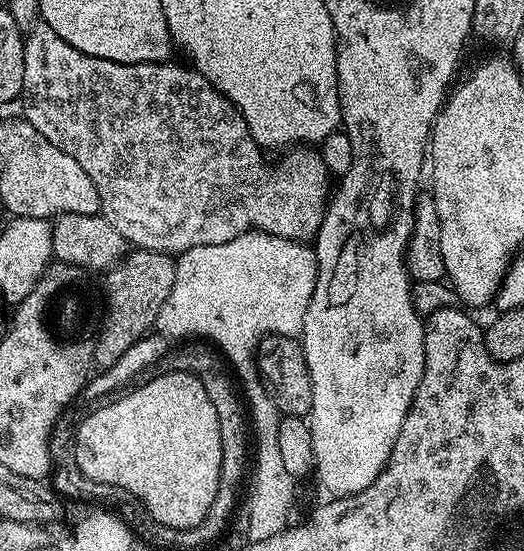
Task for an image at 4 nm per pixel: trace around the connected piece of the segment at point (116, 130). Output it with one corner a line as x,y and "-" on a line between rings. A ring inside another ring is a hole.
40,20
36,22
35,27
26,31
25,41
23,43
23,51
25,52
25,84
23,85
25,91
25,99
27,98
27,114
25,114
26,121
33,124
33,128
37,128
37,132
41,132
41,136
45,136
45,140
49,140
53,144
57,144
57,148
61,148
65,152
69,152
69,156
73,156
73,160
77,160
77,164
81,164
81,168
85,168
85,172
89,172
89,176
93,180
93,184
97,188
99,196
99,206
103,217
109,220
109,224
113,224
113,228
117,228
117,232
121,232
121,236
125,236
125,240
132,247
140,250
156,250
162,254
169,254
178,256
184,250
188,250
190,246
208,246
209,244
225,244
229,240
233,240
242,234
249,234
252,232
262,232
264,234
272,234
278,238
292,238
295,242
307,242
314,239
315,233
321,228
321,220
325,216
327,207
329,205
329,195
333,190
332,175
328,173
327,165
323,162
323,155
315,148
291,148
286,151
287,154
280,160
276,166
267,167
267,162
263,159
264,151
261,149
255,137
251,135
251,130
245,124
245,120
239,115
239,109
228,100
221,91
216,90
205,76
201,76
199,71
194,68
188,68
186,65
174,66
174,61
168,60
166,62
142,62
141,64
121,64
113,60
101,60
97,56
89,56
85,52
79,52
77,48
73,48
73,44
67,44
65,40
61,40
61,36
57,36
57,32
53,32
53,28
49,28
47,23

